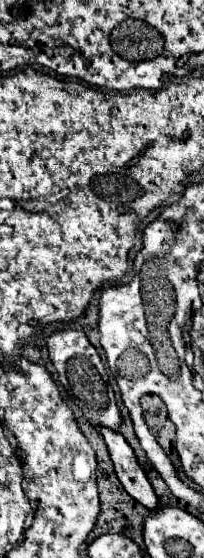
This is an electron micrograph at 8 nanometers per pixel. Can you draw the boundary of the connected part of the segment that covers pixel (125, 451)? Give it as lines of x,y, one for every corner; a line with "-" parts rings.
102,428
102,436
104,436
104,442
110,450
110,458
114,462
116,476
120,478
124,490
136,502
146,506
148,510
156,510
158,498
154,494
154,488
152,488
150,480
146,478
146,472
140,468
130,444
118,432
112,432
108,428

